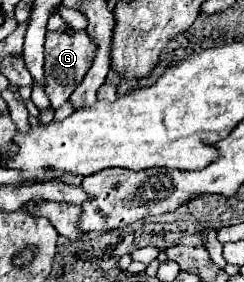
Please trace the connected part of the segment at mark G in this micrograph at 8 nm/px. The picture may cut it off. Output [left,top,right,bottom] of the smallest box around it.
[43,31,95,109]

